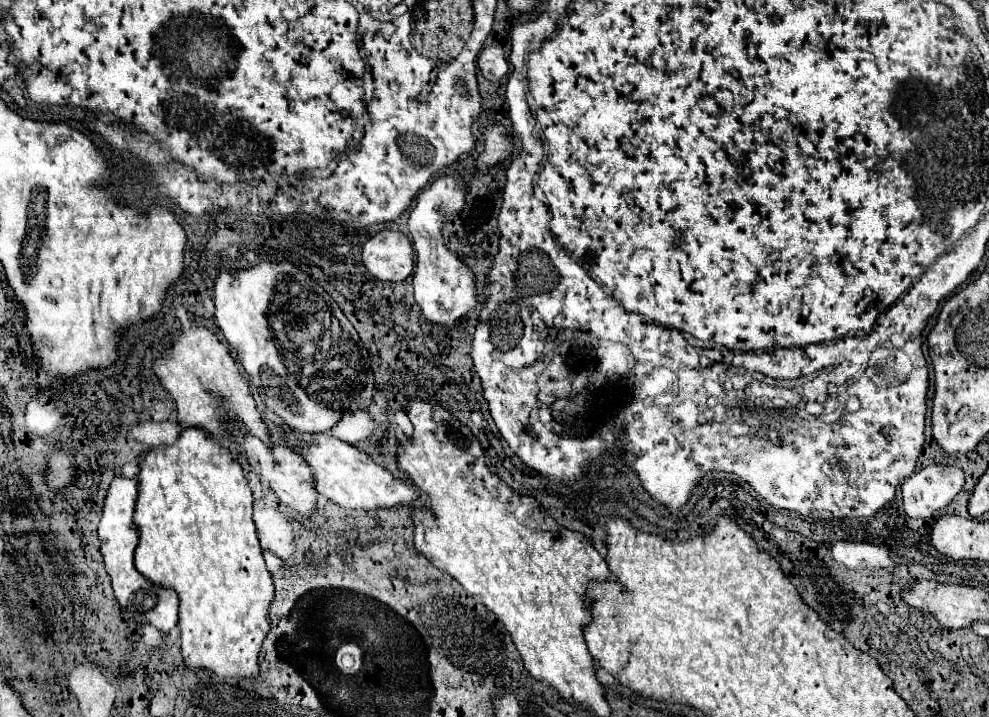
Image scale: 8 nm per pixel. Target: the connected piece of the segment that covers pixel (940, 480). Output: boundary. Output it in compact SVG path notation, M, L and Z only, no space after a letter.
M926 466L900 486L904 512L910 518L928 520L946 508L964 486L964 472L956 466Z

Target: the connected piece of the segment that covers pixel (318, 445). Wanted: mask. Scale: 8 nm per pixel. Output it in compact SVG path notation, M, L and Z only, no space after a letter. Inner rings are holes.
M330 432L318 434L314 444L300 450L300 456L310 464L314 472L316 490L342 508L378 512L382 508L390 510L396 506L412 506L420 498L420 492L416 488L408 486L404 480L396 478L392 472L376 464L366 452L360 452L358 448L334 438Z

